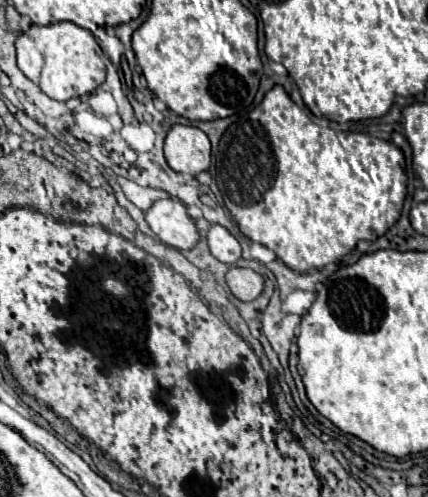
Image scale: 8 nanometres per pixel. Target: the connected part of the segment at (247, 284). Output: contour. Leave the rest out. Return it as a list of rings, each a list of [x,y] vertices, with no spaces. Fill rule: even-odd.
[[[232,267],[226,273],[226,283],[228,283],[232,295],[238,297],[240,301],[256,299],[264,289],[262,275],[258,275],[252,269],[240,269],[240,267]]]

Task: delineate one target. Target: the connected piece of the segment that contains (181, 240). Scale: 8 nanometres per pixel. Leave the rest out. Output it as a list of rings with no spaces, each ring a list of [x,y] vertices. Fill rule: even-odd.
[[[160,199],[146,211],[146,223],[154,235],[180,251],[190,249],[198,241],[198,231],[178,199]]]

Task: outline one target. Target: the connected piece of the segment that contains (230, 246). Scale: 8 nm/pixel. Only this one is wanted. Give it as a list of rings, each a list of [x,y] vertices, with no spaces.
[[[212,225],[206,233],[206,241],[208,241],[210,253],[222,263],[234,265],[242,255],[240,243],[222,225]]]

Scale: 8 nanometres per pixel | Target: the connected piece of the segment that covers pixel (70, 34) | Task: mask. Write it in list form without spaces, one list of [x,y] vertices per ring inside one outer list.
[[[62,21],[52,25],[32,25],[16,39],[18,69],[34,81],[50,99],[68,101],[92,93],[106,79],[108,57],[102,53],[96,37],[74,23]]]

